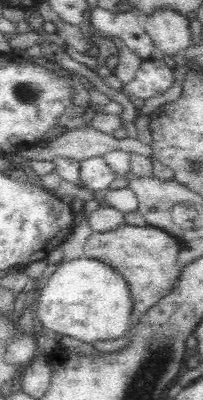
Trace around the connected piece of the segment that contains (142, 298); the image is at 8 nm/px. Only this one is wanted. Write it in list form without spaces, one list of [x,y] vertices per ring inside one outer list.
[[[123,224],[109,232],[97,232],[87,238],[85,244],[85,258],[97,258],[99,262],[115,268],[129,284],[131,298],[133,298],[133,312],[139,316],[151,310],[161,298],[171,294],[171,290],[177,286],[183,266],[179,264],[179,252],[181,252],[179,240],[165,232],[163,228],[155,226],[129,226]]]

